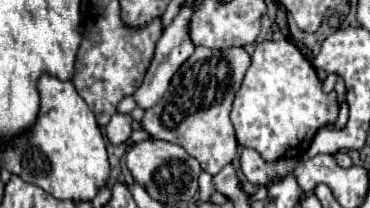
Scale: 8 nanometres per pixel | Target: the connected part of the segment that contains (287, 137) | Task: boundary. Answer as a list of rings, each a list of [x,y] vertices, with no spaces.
[[[281,39],[281,41],[263,41],[255,47],[243,85],[233,101],[231,121],[237,131],[237,141],[241,147],[255,149],[265,161],[277,161],[277,159],[291,159],[305,155],[315,133],[331,125],[337,119],[337,113],[339,113],[339,103],[335,101],[333,93],[323,91],[315,67],[303,57],[303,53],[291,41]]]

